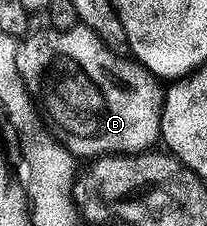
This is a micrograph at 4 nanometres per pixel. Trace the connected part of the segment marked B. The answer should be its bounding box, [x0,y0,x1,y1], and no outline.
[17,26,165,158]

